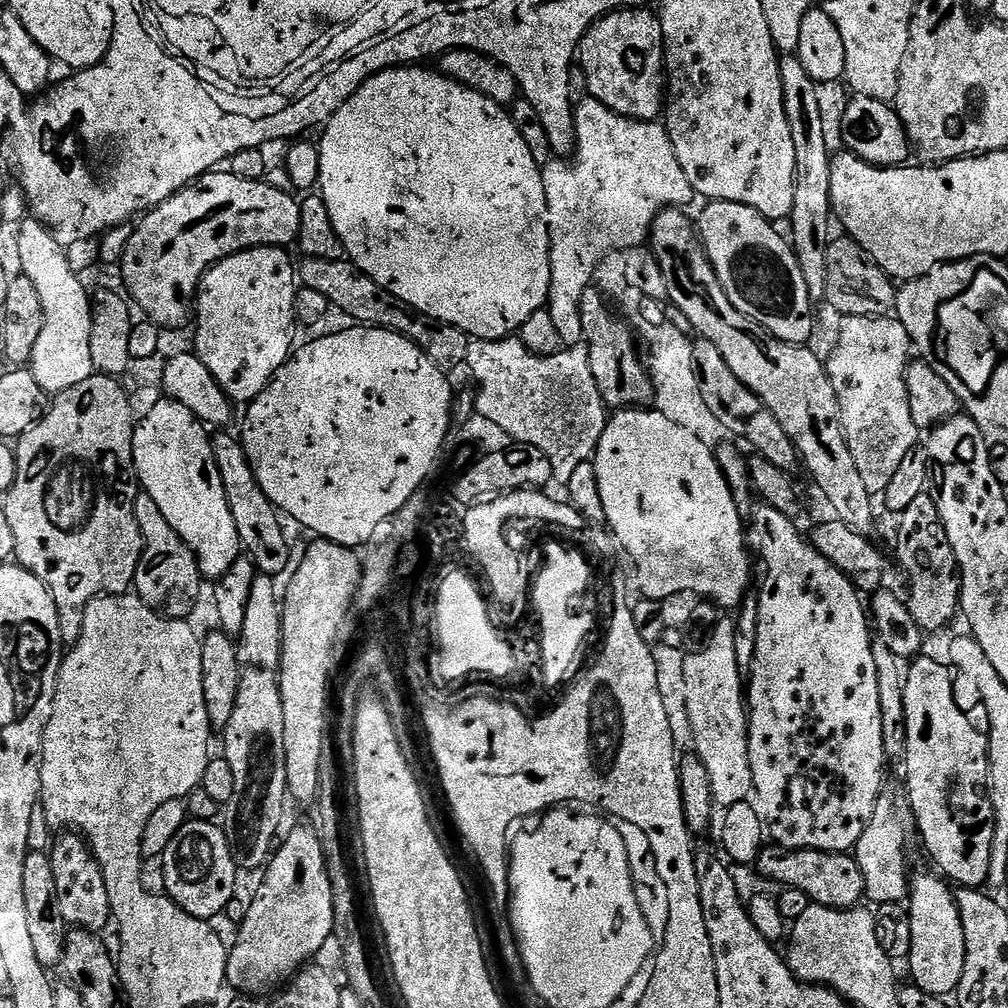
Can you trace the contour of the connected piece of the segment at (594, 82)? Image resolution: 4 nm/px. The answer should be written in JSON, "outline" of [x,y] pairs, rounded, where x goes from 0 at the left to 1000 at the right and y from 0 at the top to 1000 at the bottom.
{"outline":[[[646,7],[617,8],[595,17],[583,27],[573,49],[573,63],[581,71],[583,94],[597,101],[614,115],[626,119],[650,120],[656,114],[661,99],[661,72],[659,69],[659,35],[654,15]]]}

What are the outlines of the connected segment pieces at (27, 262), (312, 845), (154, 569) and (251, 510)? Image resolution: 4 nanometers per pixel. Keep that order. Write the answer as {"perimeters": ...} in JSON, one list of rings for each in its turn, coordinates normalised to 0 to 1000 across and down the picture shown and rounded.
{"perimeters":[[[[36,215],[26,216],[20,220],[18,236],[23,273],[34,281],[44,312],[41,334],[35,339],[30,368],[43,390],[57,393],[94,370],[89,350],[92,301],[79,280],[80,275],[69,266],[64,245],[60,244],[53,235],[55,233]]],[[[294,821],[277,841],[264,858],[262,878],[251,891],[234,938],[226,945],[225,979],[235,980],[235,985],[246,990],[262,990],[285,977],[329,929],[331,896],[314,822]]],[[[146,490],[135,493],[133,510],[137,514],[137,526],[141,526],[143,549],[135,566],[134,590],[151,606],[165,615],[187,615],[194,603],[194,594],[198,591],[200,572],[193,550],[181,538],[181,534],[165,518],[161,506],[157,506],[157,498]]],[[[215,428],[209,434],[209,438],[213,457],[216,458],[217,470],[220,473],[221,485],[224,486],[233,521],[236,522],[239,539],[259,570],[277,572],[281,570],[287,556],[288,536],[282,528],[281,515],[277,507],[264,494],[259,480],[255,478],[251,464],[243,452],[241,439],[225,429]]]]}

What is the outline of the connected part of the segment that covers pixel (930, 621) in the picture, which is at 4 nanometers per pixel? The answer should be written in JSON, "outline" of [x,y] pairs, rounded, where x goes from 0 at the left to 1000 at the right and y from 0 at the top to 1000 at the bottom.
{"outline":[[[918,490],[907,494],[907,498],[903,498],[903,502],[892,509],[891,516],[893,521],[889,524],[889,556],[897,563],[901,570],[901,583],[905,586],[899,591],[901,604],[914,627],[933,627],[952,607],[952,559],[942,542],[942,534],[938,534],[938,522],[931,510],[928,491]]]}

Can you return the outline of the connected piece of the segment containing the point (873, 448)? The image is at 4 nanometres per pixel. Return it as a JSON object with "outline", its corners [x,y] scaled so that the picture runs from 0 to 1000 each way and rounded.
{"outline":[[[838,313],[832,319],[833,330],[829,333],[825,354],[819,357],[821,373],[825,376],[827,391],[831,391],[833,418],[843,442],[843,451],[855,469],[855,478],[859,486],[866,490],[876,490],[887,475],[891,462],[895,462],[895,454],[904,450],[905,445],[910,443],[912,437],[909,436],[915,433],[914,426],[907,423],[899,376],[903,354],[907,349],[905,337],[899,331],[899,323],[895,323],[893,317],[881,313]]]}

